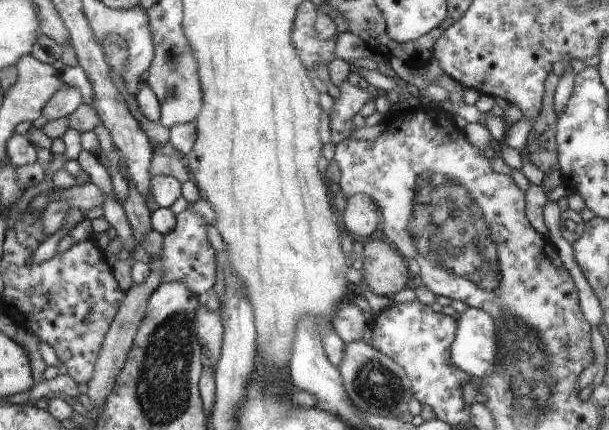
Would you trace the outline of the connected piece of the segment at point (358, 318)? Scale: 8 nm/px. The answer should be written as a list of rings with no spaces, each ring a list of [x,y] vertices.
[[[353,302],[340,303],[333,317],[333,329],[345,344],[362,340],[367,324],[364,312]]]

